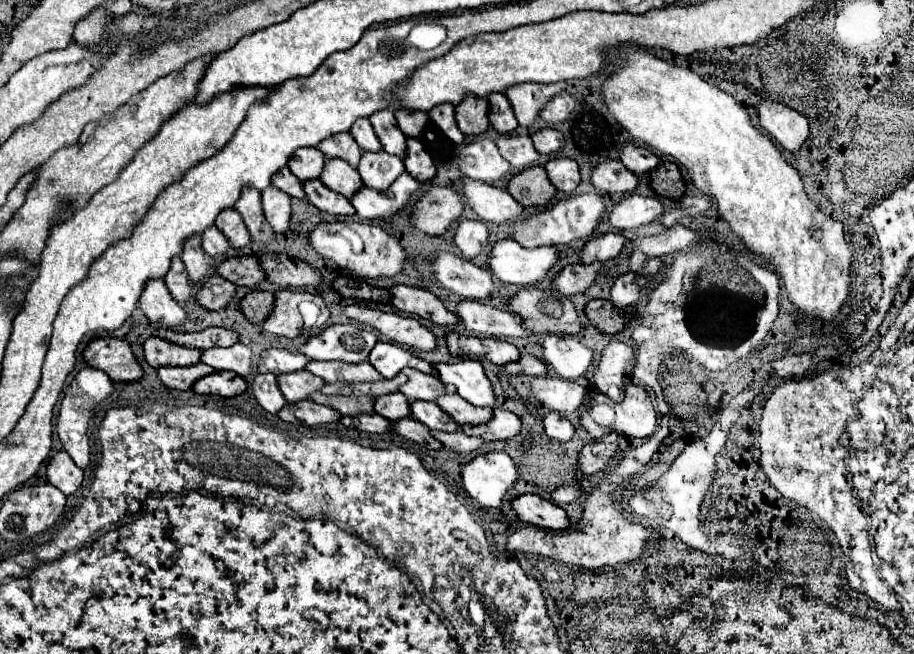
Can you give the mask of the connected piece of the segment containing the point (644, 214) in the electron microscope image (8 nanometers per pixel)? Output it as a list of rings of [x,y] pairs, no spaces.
[[[631,194],[611,206],[611,210],[607,212],[607,222],[617,230],[625,230],[649,224],[661,214],[663,214],[663,204],[657,198]]]

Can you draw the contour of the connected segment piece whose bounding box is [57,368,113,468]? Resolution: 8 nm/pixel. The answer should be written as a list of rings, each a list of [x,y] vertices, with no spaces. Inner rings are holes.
[[[83,368],[77,372],[69,388],[65,390],[65,396],[59,406],[59,416],[57,416],[57,434],[63,444],[63,450],[73,458],[73,462],[79,468],[85,468],[89,464],[89,440],[87,440],[87,424],[93,414],[93,408],[105,400],[113,392],[113,382],[107,374],[95,370],[95,368]]]

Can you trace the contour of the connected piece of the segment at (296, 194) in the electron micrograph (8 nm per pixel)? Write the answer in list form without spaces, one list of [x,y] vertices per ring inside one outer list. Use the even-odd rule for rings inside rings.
[[[283,168],[279,170],[273,178],[271,178],[271,184],[279,190],[283,190],[285,194],[289,194],[291,198],[305,198],[303,194],[303,184],[297,182],[297,178],[291,174],[289,168]]]

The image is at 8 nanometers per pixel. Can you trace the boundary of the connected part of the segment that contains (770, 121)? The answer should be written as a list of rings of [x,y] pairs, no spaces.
[[[761,102],[757,114],[759,124],[789,152],[799,150],[809,136],[807,118],[779,102]]]

